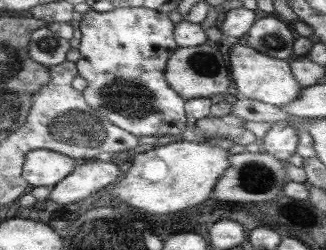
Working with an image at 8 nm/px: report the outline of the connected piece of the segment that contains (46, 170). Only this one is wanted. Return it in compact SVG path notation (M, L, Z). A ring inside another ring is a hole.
M40 149L29 152L23 168L23 177L34 186L54 187L70 176L76 160L64 153Z

